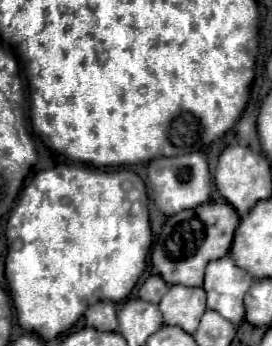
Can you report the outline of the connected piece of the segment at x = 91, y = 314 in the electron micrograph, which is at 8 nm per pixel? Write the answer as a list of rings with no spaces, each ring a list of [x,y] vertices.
[[[96,302],[92,306],[88,306],[86,310],[86,324],[96,328],[96,330],[116,330],[118,322],[116,322],[116,308],[114,302]]]

